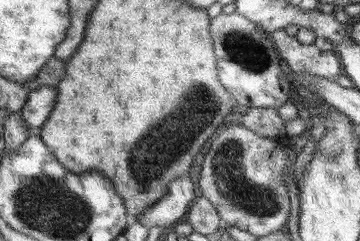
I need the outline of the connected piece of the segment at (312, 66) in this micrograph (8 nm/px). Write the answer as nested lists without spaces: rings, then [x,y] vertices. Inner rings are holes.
[[[285,29],[272,32],[272,41],[280,56],[290,65],[294,78],[298,78],[298,73],[312,73],[336,81],[338,75],[343,74],[342,61],[334,50],[321,51],[314,44],[302,44]]]

